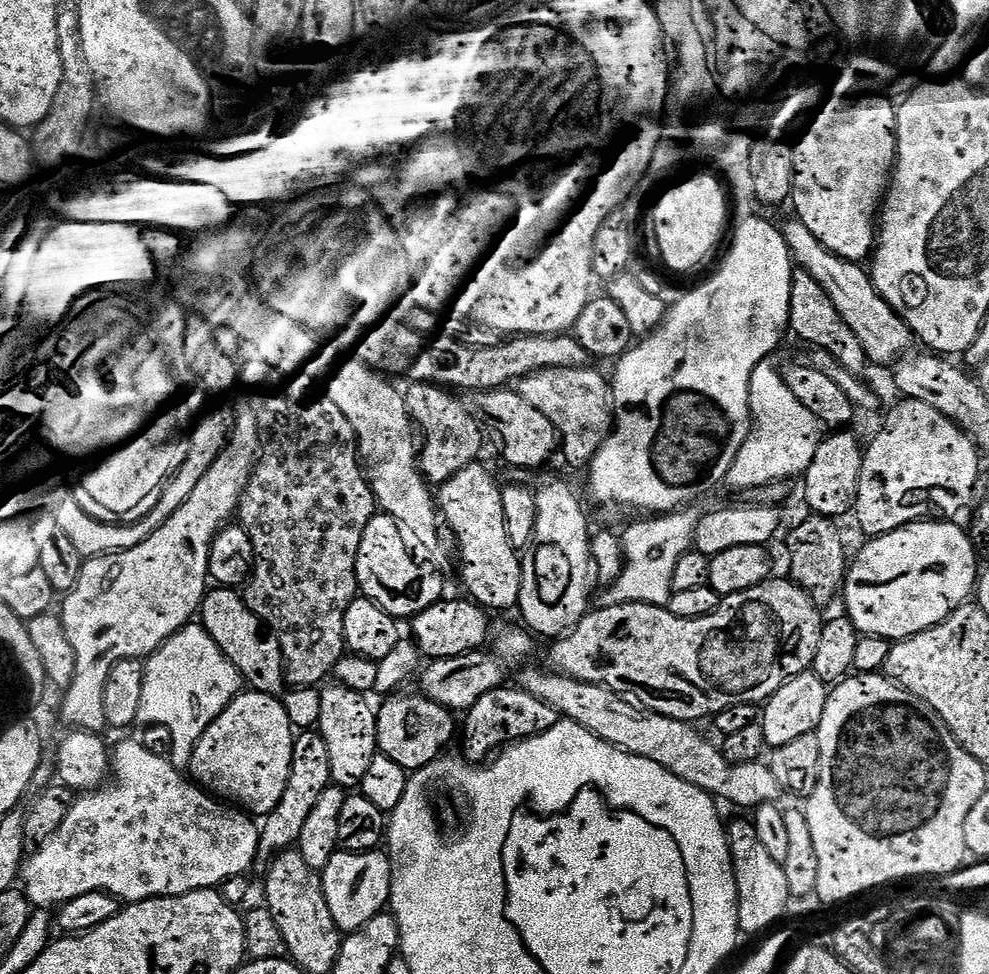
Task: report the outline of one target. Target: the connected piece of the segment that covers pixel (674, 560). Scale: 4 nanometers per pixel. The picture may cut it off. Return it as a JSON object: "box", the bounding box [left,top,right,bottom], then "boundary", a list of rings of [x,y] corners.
{"box":[607,514,697,605],"boundary":[[[660,514],[655,518],[640,518],[622,533],[624,547],[624,568],[619,578],[607,589],[608,604],[658,604],[667,605],[672,597],[672,579],[674,566],[678,566],[678,558],[693,547],[697,517],[688,514]]]}

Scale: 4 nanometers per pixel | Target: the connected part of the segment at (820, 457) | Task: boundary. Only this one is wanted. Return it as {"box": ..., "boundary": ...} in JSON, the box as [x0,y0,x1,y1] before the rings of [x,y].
{"box":[802,430,864,518],"boundary":[[[836,430],[821,439],[818,450],[814,454],[814,462],[805,470],[802,477],[804,483],[804,500],[812,507],[811,511],[818,516],[841,518],[853,511],[858,498],[858,482],[862,474],[864,454],[851,431]]]}

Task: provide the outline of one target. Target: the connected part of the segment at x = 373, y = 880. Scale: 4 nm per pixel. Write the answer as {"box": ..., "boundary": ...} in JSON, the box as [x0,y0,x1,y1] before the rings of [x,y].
{"box":[322,851,394,933],"boundary":[[[337,851],[334,858],[325,866],[322,873],[326,906],[334,914],[334,922],[341,933],[356,932],[370,918],[381,915],[389,907],[392,895],[394,864],[383,851],[342,852]]]}

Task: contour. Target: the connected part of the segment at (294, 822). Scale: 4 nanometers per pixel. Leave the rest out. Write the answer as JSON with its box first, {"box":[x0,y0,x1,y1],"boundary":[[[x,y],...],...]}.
{"box":[257,730,331,865],"boundary":[[[316,730],[301,731],[292,741],[292,765],[286,794],[282,794],[282,802],[278,802],[278,806],[266,817],[260,830],[257,865],[271,864],[281,852],[289,851],[299,841],[302,826],[306,826],[306,818],[310,818],[310,810],[318,806],[318,798],[322,798],[331,784],[330,749],[326,746],[326,738],[322,738]]]}

